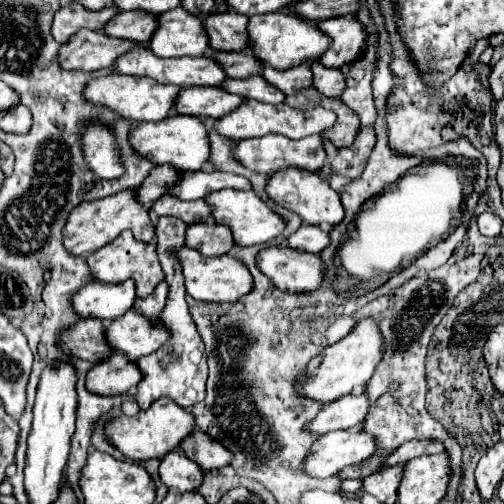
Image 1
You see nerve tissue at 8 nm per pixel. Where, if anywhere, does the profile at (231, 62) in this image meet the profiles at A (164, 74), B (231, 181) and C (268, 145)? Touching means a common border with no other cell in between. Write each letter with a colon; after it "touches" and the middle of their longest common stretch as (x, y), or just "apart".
A: touches (219, 65)
B: apart
C: apart

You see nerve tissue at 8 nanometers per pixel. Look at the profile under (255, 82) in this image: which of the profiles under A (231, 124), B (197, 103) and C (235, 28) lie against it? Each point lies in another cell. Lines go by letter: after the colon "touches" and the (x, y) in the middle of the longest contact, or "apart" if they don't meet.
A: touches (264, 101)
B: touches (232, 93)
C: apart

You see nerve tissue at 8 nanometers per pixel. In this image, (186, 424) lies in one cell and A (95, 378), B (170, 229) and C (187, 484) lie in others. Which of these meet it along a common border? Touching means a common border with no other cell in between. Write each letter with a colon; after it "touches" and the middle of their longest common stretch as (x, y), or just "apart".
A: apart
B: touches (167, 397)
C: touches (169, 451)

